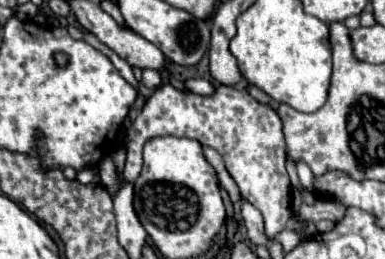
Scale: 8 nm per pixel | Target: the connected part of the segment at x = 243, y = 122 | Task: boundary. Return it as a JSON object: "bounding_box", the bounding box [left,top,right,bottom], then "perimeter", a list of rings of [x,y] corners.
{"bounding_box":[126,85,291,237],"perimeter":[[[160,85],[146,101],[140,115],[132,121],[126,135],[126,181],[134,181],[142,169],[142,147],[150,137],[174,135],[192,137],[214,147],[226,165],[226,171],[240,187],[242,199],[252,203],[264,217],[266,235],[274,237],[286,227],[291,215],[290,180],[285,167],[285,139],[280,117],[274,109],[258,103],[248,91],[218,85],[210,97],[180,93],[172,85]]]}

